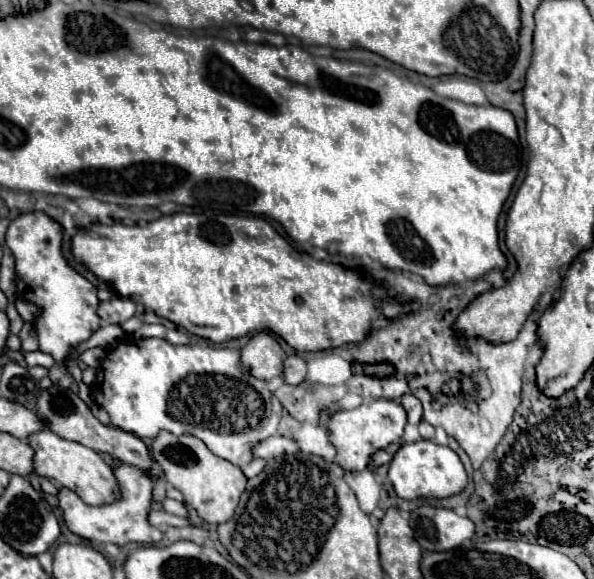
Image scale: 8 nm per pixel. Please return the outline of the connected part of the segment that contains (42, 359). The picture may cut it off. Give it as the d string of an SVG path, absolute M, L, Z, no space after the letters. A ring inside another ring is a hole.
M25 352L25 360L27 360L27 366L51 368L55 364L55 360L49 354L45 354L45 352Z

